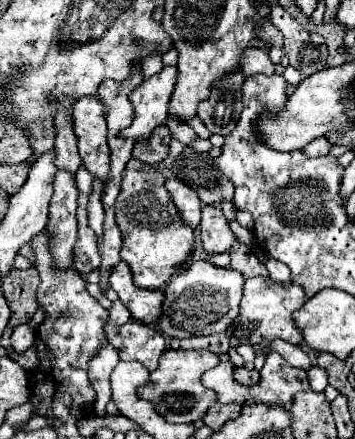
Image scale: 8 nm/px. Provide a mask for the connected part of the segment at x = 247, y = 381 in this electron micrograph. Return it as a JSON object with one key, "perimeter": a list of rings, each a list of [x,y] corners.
{"perimeter":[[[239,367],[239,369],[235,369],[235,379],[239,381],[239,383],[243,383],[243,385],[257,385],[259,383],[259,371],[255,371],[255,369],[245,369],[245,367]]]}

